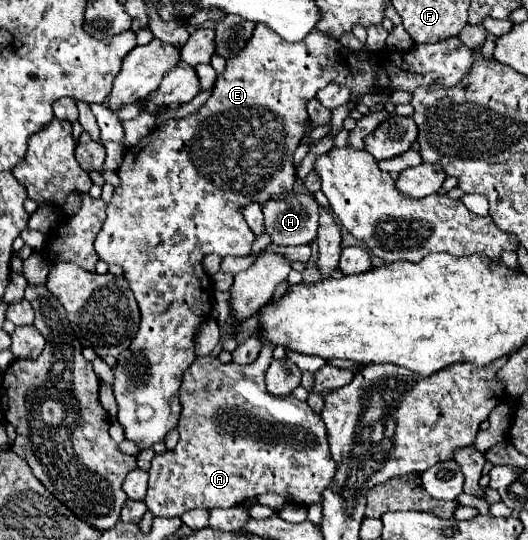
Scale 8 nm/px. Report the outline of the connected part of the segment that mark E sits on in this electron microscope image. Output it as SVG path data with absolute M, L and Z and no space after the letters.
M256 25L252 39L240 57L228 61L224 73L216 79L210 99L198 113L184 119L168 119L138 147L130 147L118 167L120 185L106 207L106 221L98 233L94 247L102 261L116 263L124 269L136 303L140 307L140 327L130 347L120 353L114 367L114 397L118 401L118 423L126 431L126 439L138 441L142 449L162 441L180 417L180 385L184 371L194 361L194 339L200 325L212 313L212 279L202 269L202 259L210 253L248 255L254 233L244 221L242 209L250 203L266 203L292 193L296 169L292 163L294 149L300 145L308 113L306 103L328 83L346 85L352 93L372 93L376 87L390 91L428 85L442 77L444 85L456 85L472 67L472 51L458 37L438 41L434 45L414 45L410 51L374 51L364 63L354 51L332 41L326 33L312 29L302 43L288 43L272 33L266 25Z

